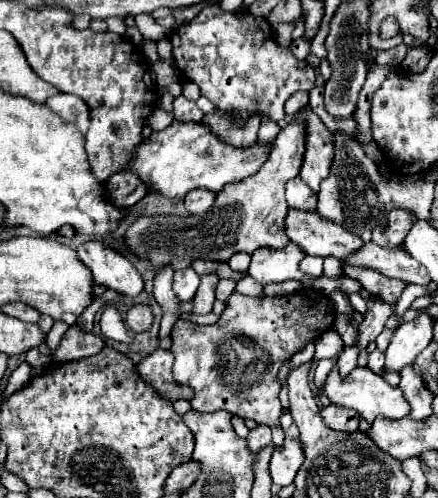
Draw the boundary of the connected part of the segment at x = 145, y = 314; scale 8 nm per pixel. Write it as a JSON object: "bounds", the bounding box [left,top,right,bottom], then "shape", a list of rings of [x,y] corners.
{"bounds":[127,305,153,333],"shape":[[[135,305],[129,309],[127,313],[127,325],[131,327],[133,333],[143,333],[143,331],[149,331],[153,323],[153,313],[147,305]]]}

